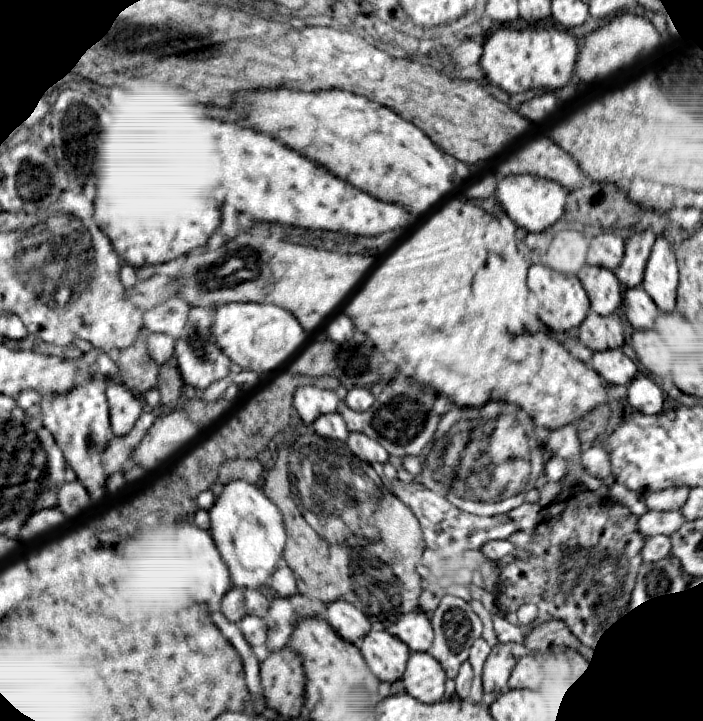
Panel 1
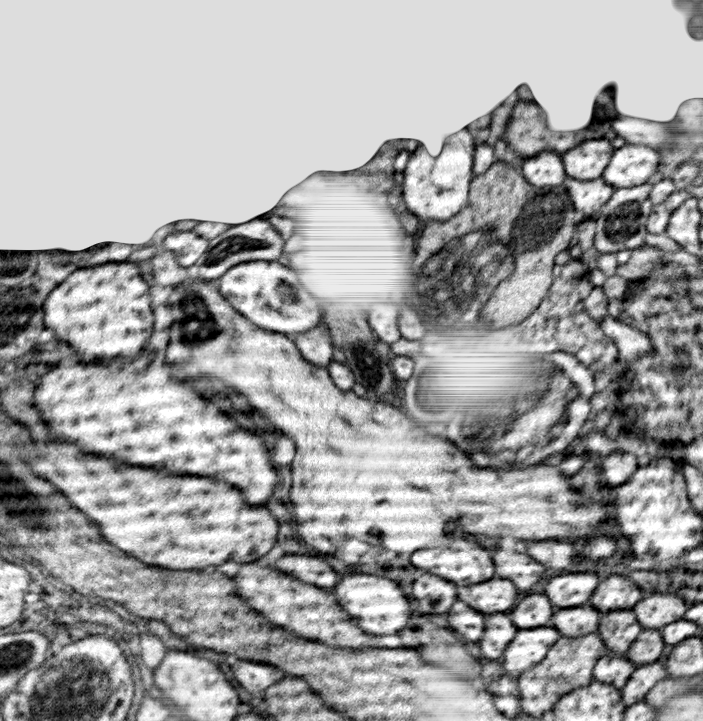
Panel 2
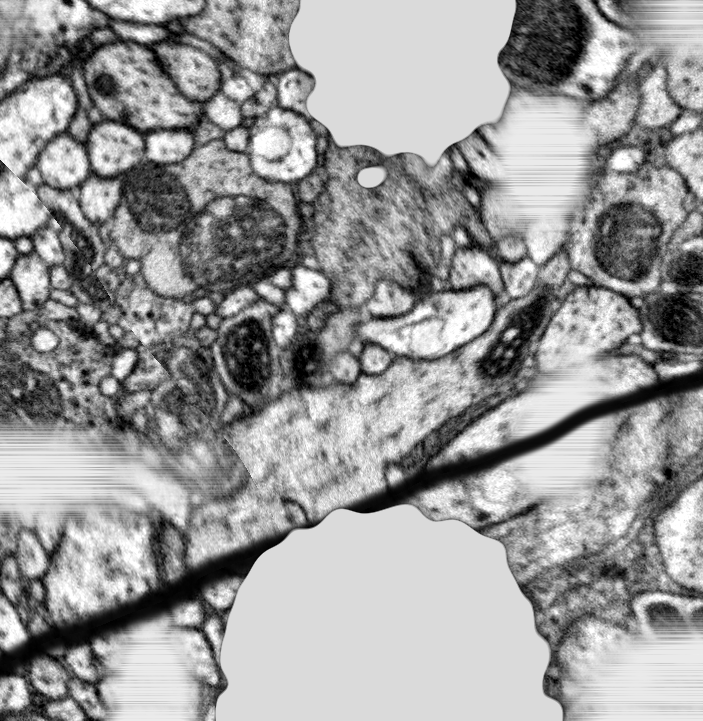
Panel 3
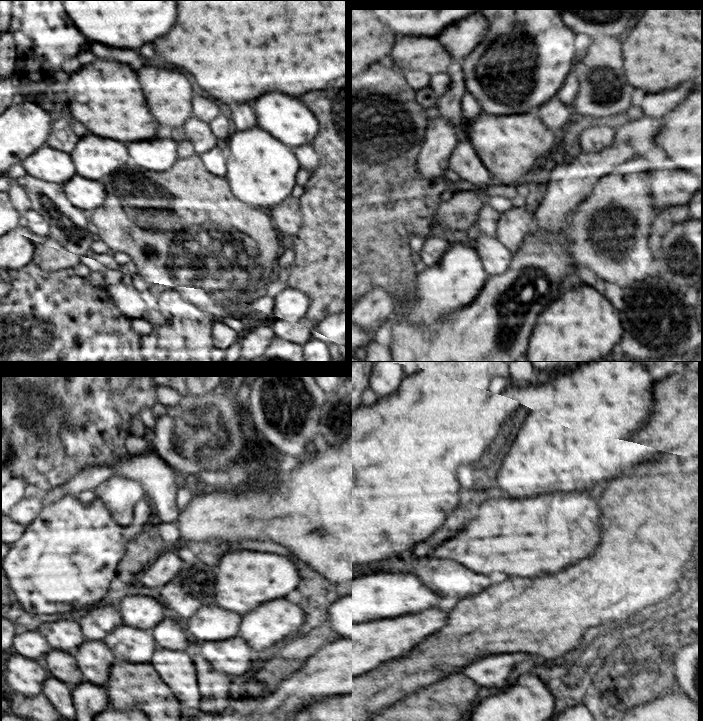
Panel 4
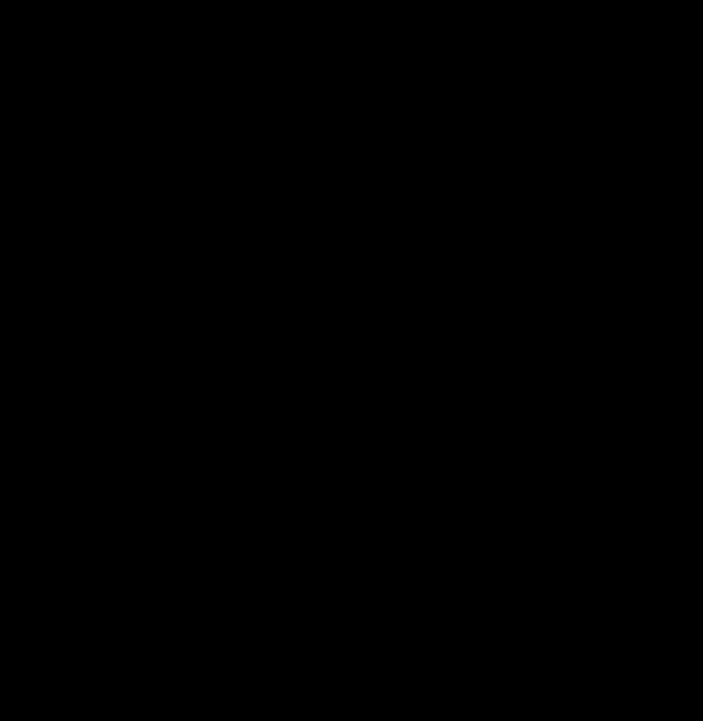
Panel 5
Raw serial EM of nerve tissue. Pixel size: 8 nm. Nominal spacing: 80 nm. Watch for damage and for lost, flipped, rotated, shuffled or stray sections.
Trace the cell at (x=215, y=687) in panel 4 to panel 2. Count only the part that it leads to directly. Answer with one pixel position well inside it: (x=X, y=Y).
(x=499, y=630)

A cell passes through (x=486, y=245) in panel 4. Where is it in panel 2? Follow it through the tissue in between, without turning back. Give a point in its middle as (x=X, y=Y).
(x=189, y=247)

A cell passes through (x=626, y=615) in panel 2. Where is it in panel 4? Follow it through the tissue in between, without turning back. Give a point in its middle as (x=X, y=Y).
(x=95, y=659)

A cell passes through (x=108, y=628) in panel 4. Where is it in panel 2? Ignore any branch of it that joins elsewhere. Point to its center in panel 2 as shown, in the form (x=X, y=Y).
(x=617, y=593)

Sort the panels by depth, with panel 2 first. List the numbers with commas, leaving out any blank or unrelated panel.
2, 1, 3, 4

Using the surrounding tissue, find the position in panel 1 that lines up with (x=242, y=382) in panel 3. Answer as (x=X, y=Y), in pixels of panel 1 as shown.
(x=424, y=412)

